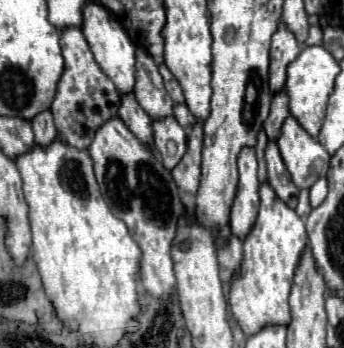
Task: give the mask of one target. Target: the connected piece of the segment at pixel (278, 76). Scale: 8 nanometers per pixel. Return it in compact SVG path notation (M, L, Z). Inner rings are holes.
M280 23L280 29L272 37L272 49L270 49L270 91L280 93L286 83L286 67L290 61L294 61L300 53L300 43L296 37L286 31L284 23Z

